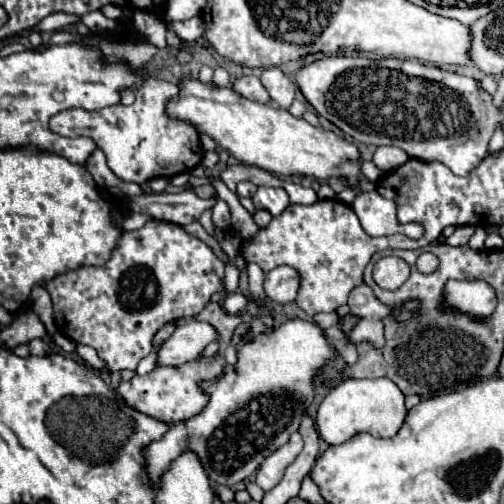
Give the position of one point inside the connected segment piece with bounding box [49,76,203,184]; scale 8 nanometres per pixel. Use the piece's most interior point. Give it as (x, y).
(140, 143)

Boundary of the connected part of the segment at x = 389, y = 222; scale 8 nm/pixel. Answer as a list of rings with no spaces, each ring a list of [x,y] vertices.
[[[377,190],[357,194],[351,208],[359,216],[359,222],[369,236],[389,236],[401,230],[393,200],[379,196]]]

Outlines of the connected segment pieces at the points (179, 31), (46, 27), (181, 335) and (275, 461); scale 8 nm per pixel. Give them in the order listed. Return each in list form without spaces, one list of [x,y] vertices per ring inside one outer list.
[[[191,18],[183,22],[167,22],[167,30],[175,32],[181,40],[197,40],[204,35],[205,24],[201,22],[201,18]]]
[[[49,14],[47,18],[43,18],[37,26],[35,26],[35,30],[39,30],[39,32],[55,32],[55,30],[61,30],[61,28],[65,28],[65,26],[69,26],[69,24],[77,24],[81,18],[79,16],[75,16],[75,14]]]
[[[189,320],[183,326],[177,326],[173,336],[161,346],[159,350],[159,364],[161,366],[181,366],[201,356],[207,344],[219,342],[219,332],[199,320]]]
[[[293,434],[291,440],[281,446],[279,450],[275,450],[269,458],[265,458],[265,462],[261,464],[261,468],[257,470],[257,484],[267,492],[273,486],[277,486],[277,482],[281,482],[285,468],[299,456],[299,452],[303,450],[303,438],[301,434]]]

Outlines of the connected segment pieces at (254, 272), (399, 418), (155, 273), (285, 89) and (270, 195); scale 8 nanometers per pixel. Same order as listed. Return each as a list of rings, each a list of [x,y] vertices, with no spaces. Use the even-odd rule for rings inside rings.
[[[249,264],[247,266],[247,274],[249,274],[249,286],[251,286],[251,296],[253,298],[261,298],[263,296],[263,270],[257,264]]]
[[[349,378],[333,388],[317,408],[317,432],[327,444],[343,444],[359,432],[369,432],[375,438],[391,438],[405,420],[405,398],[387,378]]]
[[[151,220],[143,228],[133,232],[123,232],[111,260],[101,266],[81,266],[75,272],[61,274],[47,282],[47,292],[53,300],[53,314],[57,330],[79,344],[87,344],[97,350],[97,354],[107,362],[111,372],[135,370],[139,360],[151,352],[153,334],[167,322],[179,318],[197,316],[211,300],[211,294],[221,288],[225,274],[225,264],[213,254],[213,250],[183,232],[177,224]]]
[[[265,68],[261,74],[263,86],[269,90],[269,96],[279,108],[289,108],[295,98],[295,82],[291,76],[279,68]]]
[[[259,186],[253,194],[253,204],[257,210],[267,210],[271,216],[279,216],[289,206],[289,196],[283,188]]]

